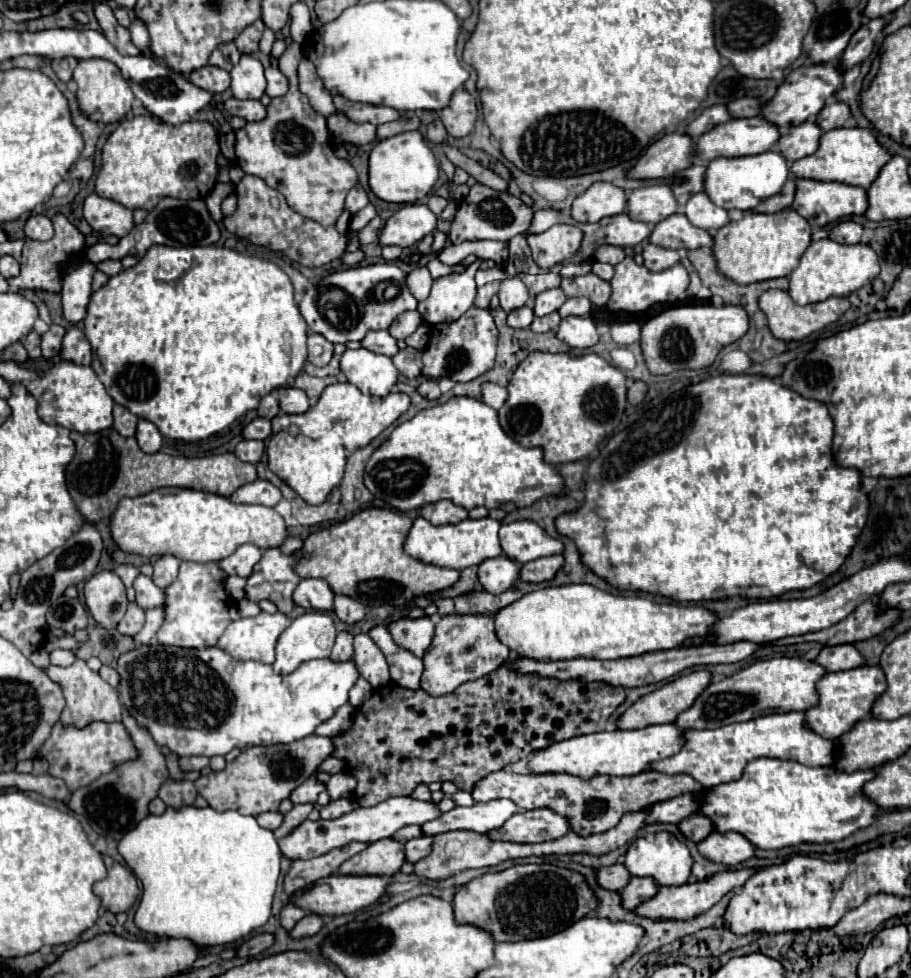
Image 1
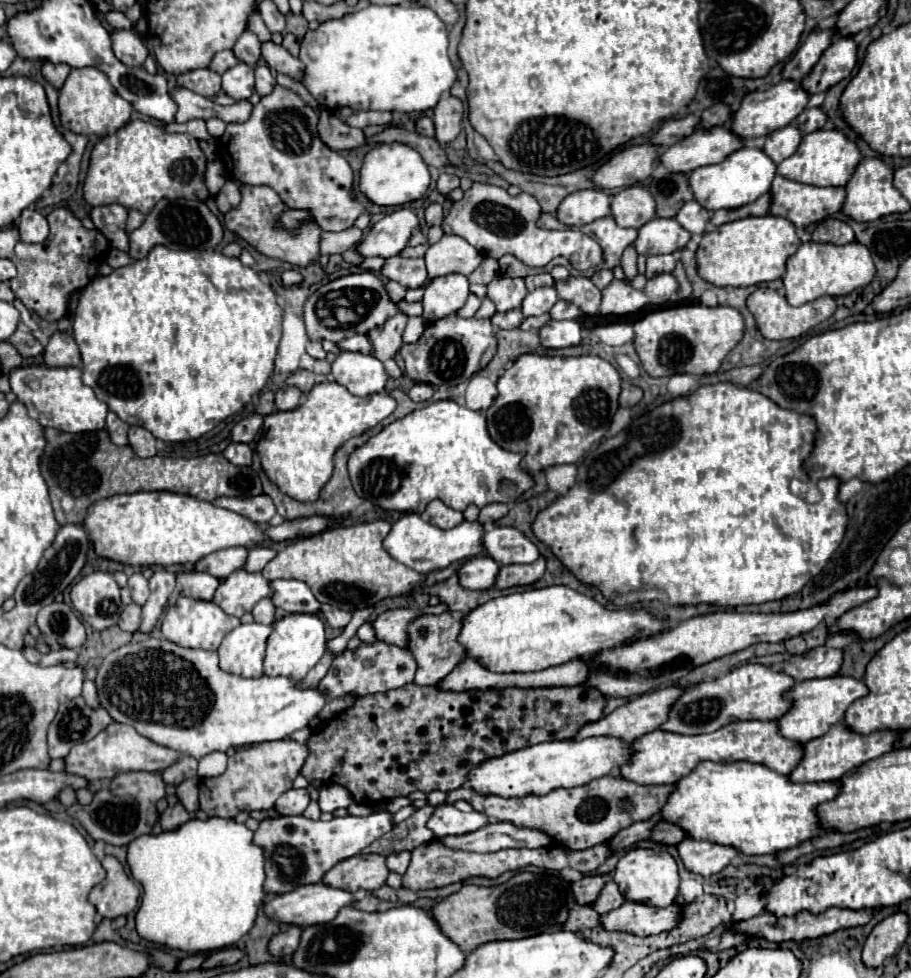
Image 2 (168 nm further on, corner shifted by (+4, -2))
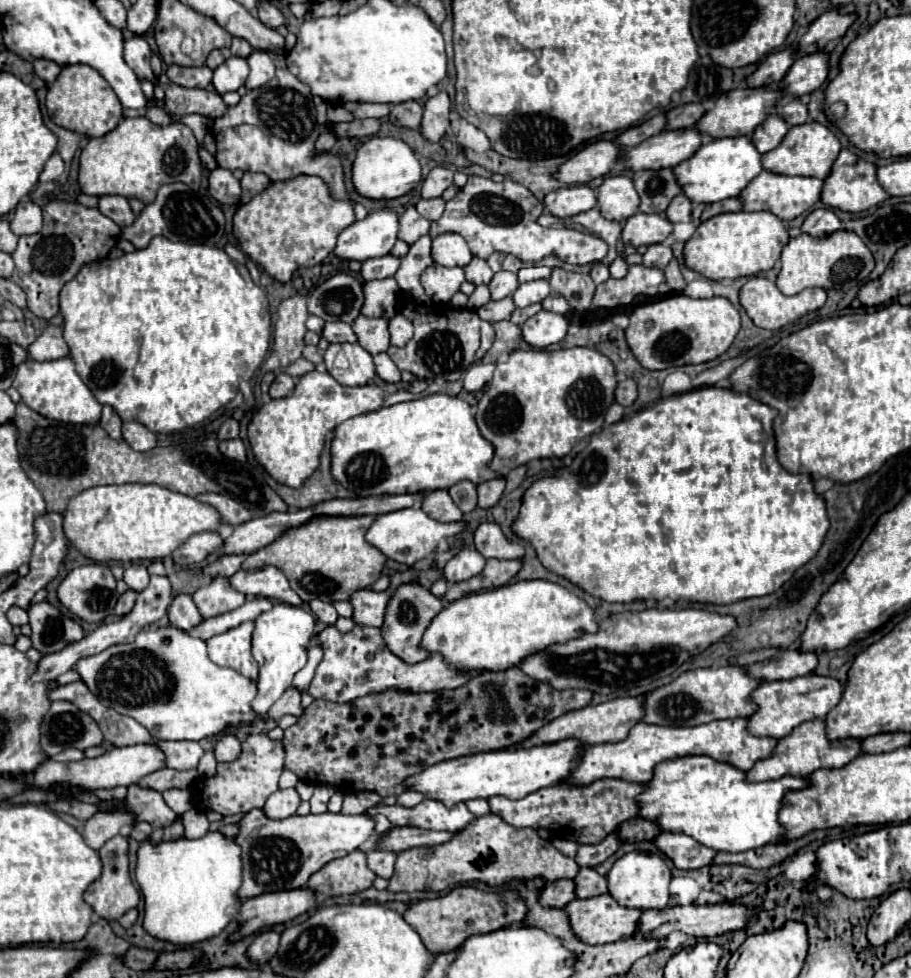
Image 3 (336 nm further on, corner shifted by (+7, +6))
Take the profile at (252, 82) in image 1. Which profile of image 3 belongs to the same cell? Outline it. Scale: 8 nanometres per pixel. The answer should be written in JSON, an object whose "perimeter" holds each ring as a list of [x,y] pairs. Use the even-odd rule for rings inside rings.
{"perimeter":[[[229,57],[229,61],[223,61],[213,71],[213,87],[219,95],[237,91],[241,85],[245,85],[245,79],[249,75],[249,65],[241,57]]]}

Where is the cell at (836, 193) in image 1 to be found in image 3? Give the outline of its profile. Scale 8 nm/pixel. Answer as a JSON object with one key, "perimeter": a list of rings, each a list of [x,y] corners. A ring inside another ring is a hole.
{"perimeter":[[[765,171],[761,173],[761,177],[757,177],[757,181],[753,181],[753,185],[749,185],[749,189],[745,189],[745,193],[741,193],[739,199],[745,211],[769,211],[777,215],[781,221],[791,221],[801,213],[811,211],[813,205],[819,203],[821,185],[823,181],[815,177],[787,177],[787,175]]]}

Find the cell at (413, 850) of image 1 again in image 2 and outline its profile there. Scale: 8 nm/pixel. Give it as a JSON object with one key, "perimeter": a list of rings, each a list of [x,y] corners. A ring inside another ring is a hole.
{"perimeter":[[[400,851],[400,853],[392,853],[388,855],[386,859],[386,865],[390,871],[396,871],[396,873],[404,873],[408,869],[408,863],[410,863],[410,851]]]}

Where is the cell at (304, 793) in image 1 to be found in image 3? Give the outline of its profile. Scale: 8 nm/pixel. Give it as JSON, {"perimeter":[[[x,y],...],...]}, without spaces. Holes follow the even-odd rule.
{"perimeter":[[[277,789],[275,793],[269,795],[269,799],[263,807],[263,813],[269,819],[285,819],[297,811],[299,803],[301,803],[301,799],[295,789]]]}

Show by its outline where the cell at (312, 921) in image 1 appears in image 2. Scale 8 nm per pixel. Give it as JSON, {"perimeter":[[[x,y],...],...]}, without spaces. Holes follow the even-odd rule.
{"perimeter":[[[290,925],[286,931],[280,931],[278,935],[272,937],[268,949],[274,957],[286,957],[286,955],[292,955],[296,951],[296,947],[300,945],[300,933],[302,933],[302,927],[296,927],[296,925]]]}

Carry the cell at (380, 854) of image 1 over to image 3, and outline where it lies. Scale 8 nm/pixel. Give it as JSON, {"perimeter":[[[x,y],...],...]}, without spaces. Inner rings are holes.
{"perimeter":[[[353,851],[341,859],[327,863],[307,883],[307,889],[323,897],[341,897],[365,891],[373,885],[375,873],[367,867],[367,855]]]}

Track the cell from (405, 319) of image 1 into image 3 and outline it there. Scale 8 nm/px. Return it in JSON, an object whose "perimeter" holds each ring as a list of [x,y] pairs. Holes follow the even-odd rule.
{"perimeter":[[[359,315],[351,323],[351,327],[359,339],[359,345],[367,349],[371,355],[377,355],[389,349],[389,331],[387,331],[385,319],[371,319],[371,317]]]}

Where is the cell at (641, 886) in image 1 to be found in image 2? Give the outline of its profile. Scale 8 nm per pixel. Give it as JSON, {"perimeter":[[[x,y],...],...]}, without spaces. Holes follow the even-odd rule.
{"perimeter":[[[606,879],[606,887],[598,895],[598,899],[594,901],[594,909],[598,913],[608,913],[612,909],[618,909],[624,903],[626,903],[626,897],[620,893],[618,885],[612,879]]]}

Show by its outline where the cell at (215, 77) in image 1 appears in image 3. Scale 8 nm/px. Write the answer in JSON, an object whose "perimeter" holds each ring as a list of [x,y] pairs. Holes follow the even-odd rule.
{"perimeter":[[[171,65],[165,73],[169,81],[181,87],[195,87],[195,89],[205,89],[211,83],[213,71],[207,65],[201,67],[181,67],[181,65]]]}

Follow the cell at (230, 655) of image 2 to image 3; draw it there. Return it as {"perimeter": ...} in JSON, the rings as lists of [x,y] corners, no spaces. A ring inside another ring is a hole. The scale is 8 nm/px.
{"perimeter":[[[253,621],[241,623],[239,627],[233,627],[221,635],[215,635],[207,639],[207,655],[209,659],[219,667],[229,667],[239,671],[243,677],[249,677],[249,681],[257,681],[257,661],[251,655],[251,633],[253,633]]]}

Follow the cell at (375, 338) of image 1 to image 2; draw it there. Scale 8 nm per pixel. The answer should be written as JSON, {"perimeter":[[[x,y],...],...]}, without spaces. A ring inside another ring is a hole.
{"perimeter":[[[356,333],[354,337],[348,337],[344,341],[338,343],[340,349],[344,351],[358,351],[358,353],[372,353],[372,343],[368,339],[368,335],[360,335]]]}

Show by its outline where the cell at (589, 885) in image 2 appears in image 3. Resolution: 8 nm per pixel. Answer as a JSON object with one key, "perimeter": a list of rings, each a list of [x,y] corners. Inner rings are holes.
{"perimeter":[[[559,879],[559,881],[553,881],[549,885],[545,885],[545,889],[541,891],[539,895],[539,901],[541,905],[549,907],[565,907],[571,899],[575,899],[575,883],[571,879]]]}

